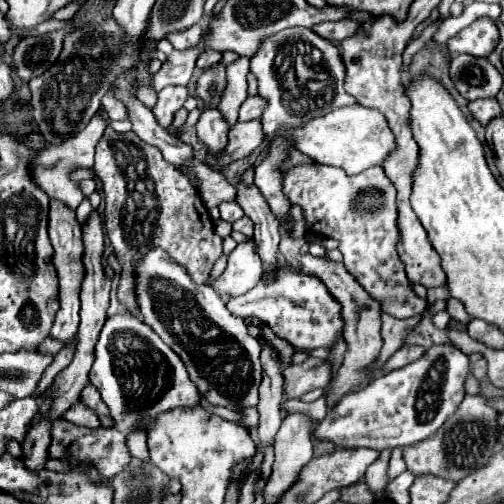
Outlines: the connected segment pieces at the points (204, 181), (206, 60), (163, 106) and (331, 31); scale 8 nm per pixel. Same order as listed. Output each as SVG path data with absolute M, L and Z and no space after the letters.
M196 158L190 162L190 170L200 180L200 196L206 202L206 208L220 206L222 202L234 202L234 198L236 198L236 186L232 186L224 178L224 174L214 172L212 168L208 168L206 164L202 164Z
M208 50L208 52L200 54L200 58L198 58L198 64L196 64L196 68L198 68L198 70L204 70L204 68L210 68L212 64L218 64L218 62L220 62L220 58L222 58L222 54L220 54L220 52L214 52L214 50Z
M168 86L158 92L158 102L152 108L152 112L164 130L170 128L174 114L182 108L186 98L188 98L188 88L184 86Z
M342 18L338 22L324 22L324 24L316 24L312 28L316 34L324 36L326 40L332 40L332 42L342 42L346 40L348 36L360 32L360 24L356 20L350 20L350 18Z

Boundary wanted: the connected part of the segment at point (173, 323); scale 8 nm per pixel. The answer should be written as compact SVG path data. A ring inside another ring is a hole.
M160 248L148 252L138 264L136 276L136 294L144 322L182 358L200 396L214 406L236 412L256 408L262 382L260 342L248 332L246 320L232 316L214 288L194 284L184 268L172 262Z

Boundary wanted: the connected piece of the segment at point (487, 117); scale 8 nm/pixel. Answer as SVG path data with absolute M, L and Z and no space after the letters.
M496 98L472 100L472 102L468 102L468 110L470 110L470 114L472 114L482 126L486 126L492 118L496 118L496 116L500 114L500 106L498 106Z

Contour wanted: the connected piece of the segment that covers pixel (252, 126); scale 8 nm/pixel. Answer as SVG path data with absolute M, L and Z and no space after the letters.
M250 120L250 122L240 122L236 126L232 126L230 136L228 136L228 146L224 150L224 154L220 156L206 156L206 164L220 170L226 164L246 158L250 152L254 152L260 144L262 144L262 124L260 120Z

